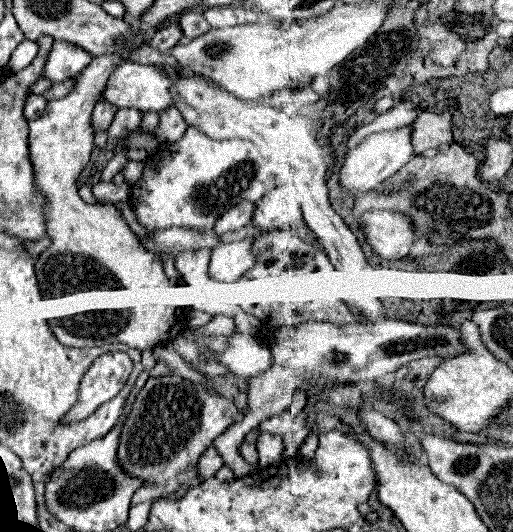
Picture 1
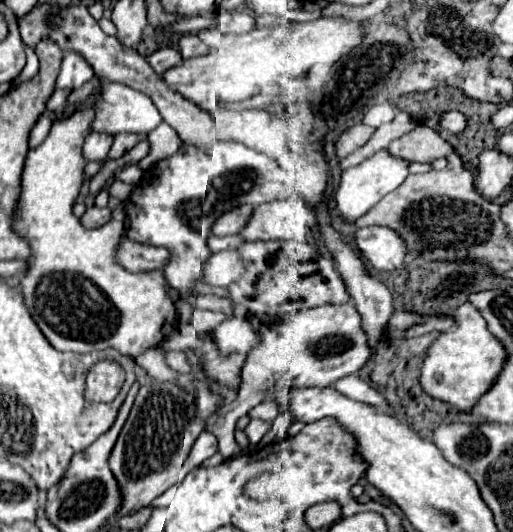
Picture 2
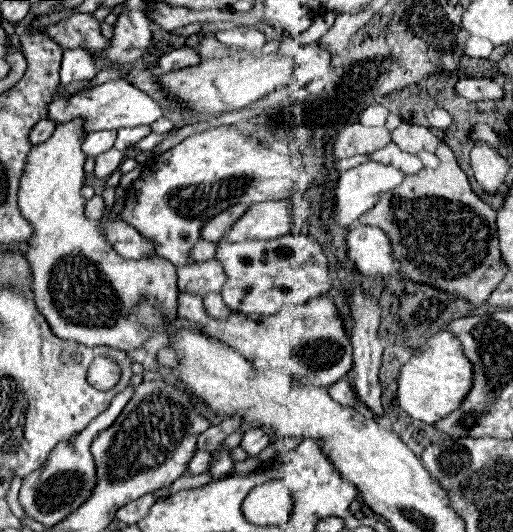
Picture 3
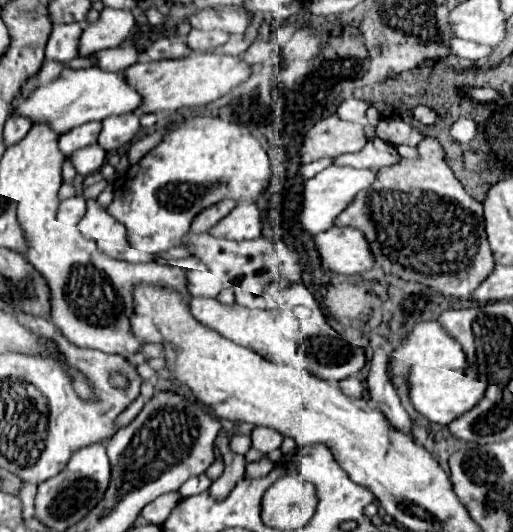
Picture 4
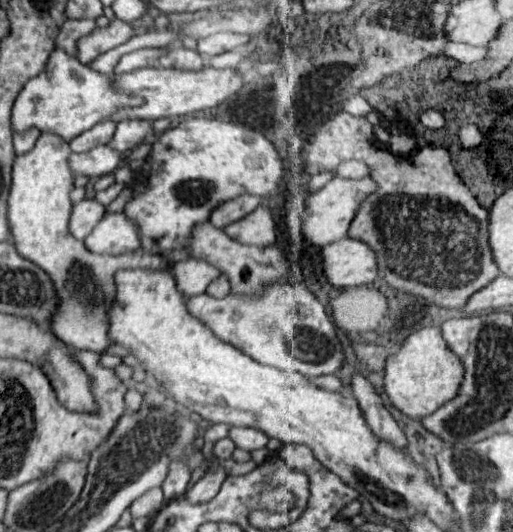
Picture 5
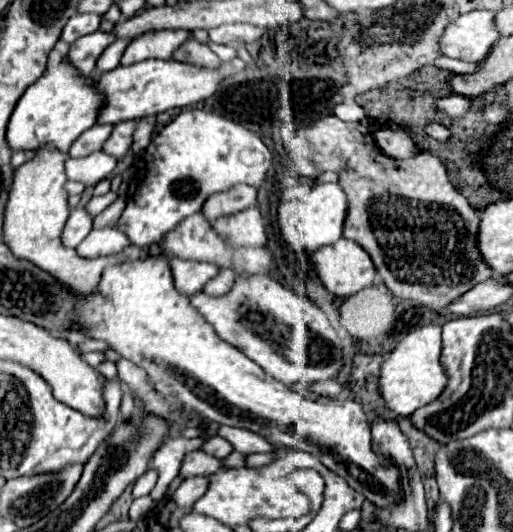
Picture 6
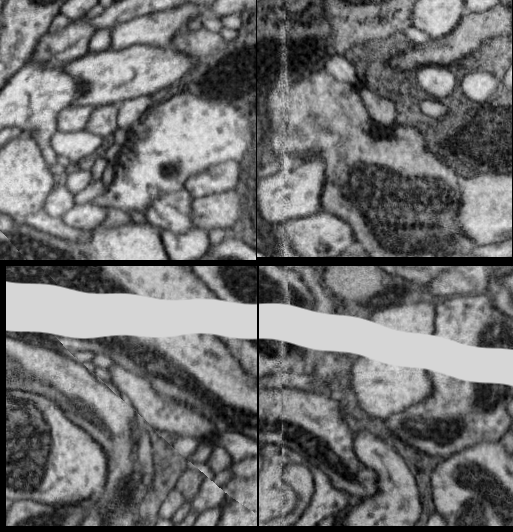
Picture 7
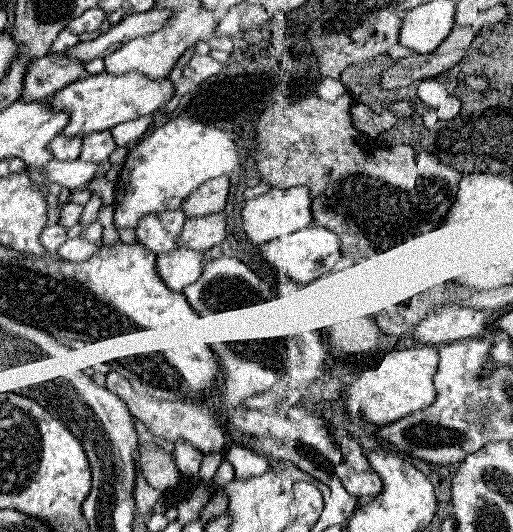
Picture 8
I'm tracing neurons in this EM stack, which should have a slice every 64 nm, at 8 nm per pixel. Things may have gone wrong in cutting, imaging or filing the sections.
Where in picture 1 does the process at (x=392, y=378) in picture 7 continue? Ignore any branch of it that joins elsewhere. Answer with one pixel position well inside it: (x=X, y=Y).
(x=471, y=389)

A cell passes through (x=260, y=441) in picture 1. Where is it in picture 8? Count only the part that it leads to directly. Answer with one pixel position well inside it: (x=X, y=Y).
(x=247, y=465)

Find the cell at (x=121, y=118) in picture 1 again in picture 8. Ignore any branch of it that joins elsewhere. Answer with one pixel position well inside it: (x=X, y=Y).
(x=97, y=147)

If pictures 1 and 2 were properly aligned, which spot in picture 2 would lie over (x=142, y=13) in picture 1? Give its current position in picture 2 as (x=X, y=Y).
(x=141, y=35)

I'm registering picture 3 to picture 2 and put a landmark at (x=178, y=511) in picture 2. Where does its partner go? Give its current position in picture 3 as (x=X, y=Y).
(x=170, y=524)

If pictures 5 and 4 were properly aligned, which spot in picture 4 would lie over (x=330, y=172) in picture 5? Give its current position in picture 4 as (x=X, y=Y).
(x=313, y=166)

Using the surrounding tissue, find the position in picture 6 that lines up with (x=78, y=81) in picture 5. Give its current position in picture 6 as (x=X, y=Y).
(x=80, y=83)

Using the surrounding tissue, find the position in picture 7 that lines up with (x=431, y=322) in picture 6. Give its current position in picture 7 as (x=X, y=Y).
(x=430, y=296)

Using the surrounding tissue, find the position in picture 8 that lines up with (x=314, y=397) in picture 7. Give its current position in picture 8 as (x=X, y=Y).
(x=323, y=416)

